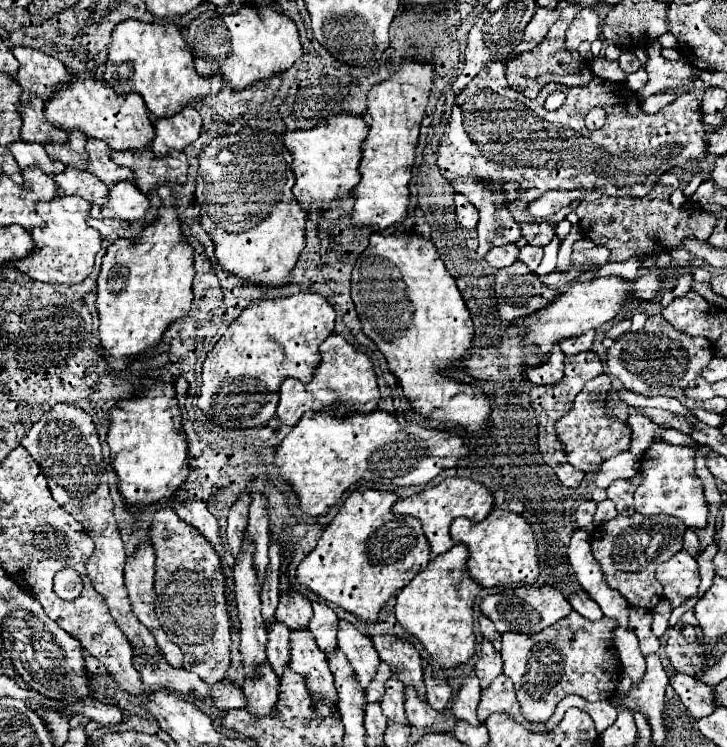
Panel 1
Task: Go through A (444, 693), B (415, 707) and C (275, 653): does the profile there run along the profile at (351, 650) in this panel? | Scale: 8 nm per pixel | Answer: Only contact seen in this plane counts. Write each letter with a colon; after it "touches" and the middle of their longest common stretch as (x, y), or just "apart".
A: apart
B: apart
C: apart

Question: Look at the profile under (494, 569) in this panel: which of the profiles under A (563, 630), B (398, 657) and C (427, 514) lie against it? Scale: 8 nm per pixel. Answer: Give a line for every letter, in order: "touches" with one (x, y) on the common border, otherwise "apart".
A: apart
B: apart
C: touches (470, 520)

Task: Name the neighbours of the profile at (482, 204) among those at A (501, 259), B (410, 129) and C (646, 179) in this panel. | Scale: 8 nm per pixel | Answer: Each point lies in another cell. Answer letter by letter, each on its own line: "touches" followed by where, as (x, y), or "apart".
A: touches (497, 246)
B: apart
C: touches (473, 179)

